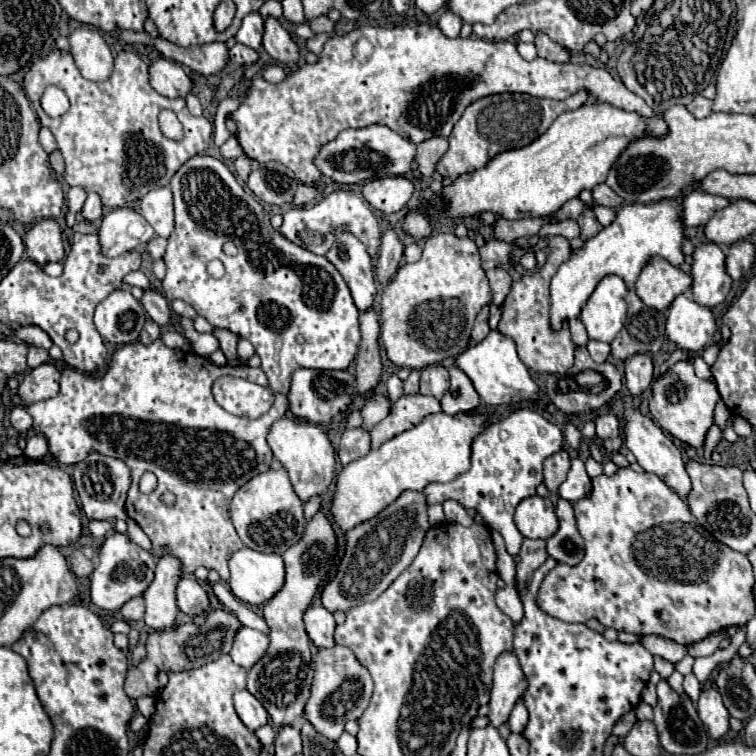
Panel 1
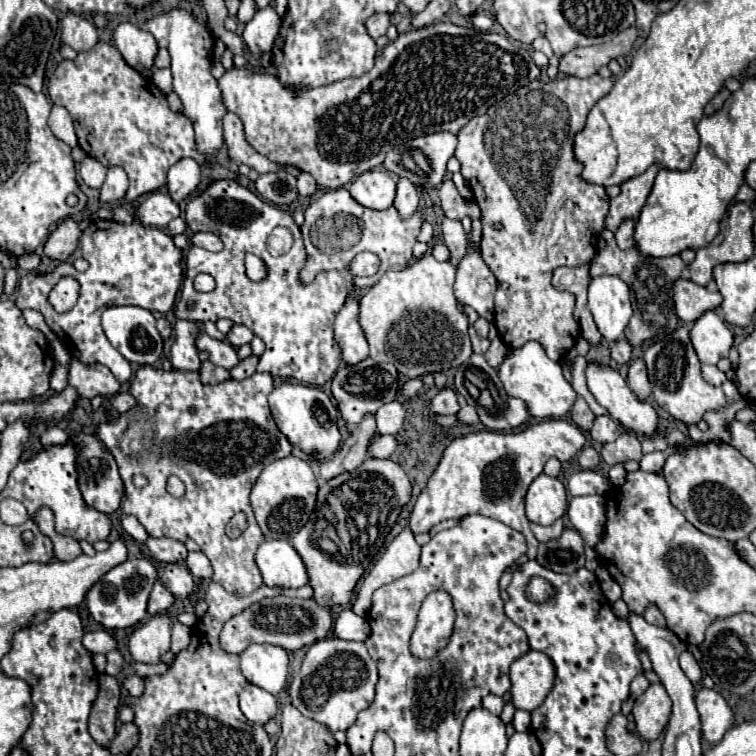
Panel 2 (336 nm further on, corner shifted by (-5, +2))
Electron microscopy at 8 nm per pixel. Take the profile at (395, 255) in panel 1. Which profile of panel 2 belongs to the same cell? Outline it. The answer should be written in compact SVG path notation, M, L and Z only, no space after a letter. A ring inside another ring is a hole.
M399 178L397 196L395 196L393 206L399 210L399 214L403 218L409 218L417 210L417 202L419 202L419 194L417 194L417 188L413 186L413 182L409 182L407 178Z

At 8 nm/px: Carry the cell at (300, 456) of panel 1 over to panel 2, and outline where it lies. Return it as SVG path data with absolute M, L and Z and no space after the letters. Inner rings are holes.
M281 382L269 394L269 408L279 430L289 438L289 442L305 452L315 452L319 458L331 458L339 448L341 434L337 430L337 406L331 398L317 386L299 382Z

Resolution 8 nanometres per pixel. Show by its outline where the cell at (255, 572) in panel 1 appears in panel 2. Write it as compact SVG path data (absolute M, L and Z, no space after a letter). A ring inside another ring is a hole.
M265 540L255 560L267 586L301 588L309 582L303 558L287 540Z

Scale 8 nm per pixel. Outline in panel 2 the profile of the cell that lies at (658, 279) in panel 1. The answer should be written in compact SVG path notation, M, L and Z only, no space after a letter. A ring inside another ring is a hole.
M677 280L673 284L673 300L675 300L675 312L681 322L691 324L707 310L715 310L721 306L721 294L711 292L691 280Z

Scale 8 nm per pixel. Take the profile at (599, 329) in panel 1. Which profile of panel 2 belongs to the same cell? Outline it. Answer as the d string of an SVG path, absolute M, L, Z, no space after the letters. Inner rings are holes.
M597 276L589 284L589 310L601 336L617 342L633 314L629 286L617 276Z

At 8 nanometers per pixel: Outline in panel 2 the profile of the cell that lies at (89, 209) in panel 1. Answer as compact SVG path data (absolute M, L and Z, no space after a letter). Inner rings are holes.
M109 166L107 168L107 178L105 184L101 186L101 202L115 204L125 196L127 190L127 174L121 170L121 166Z

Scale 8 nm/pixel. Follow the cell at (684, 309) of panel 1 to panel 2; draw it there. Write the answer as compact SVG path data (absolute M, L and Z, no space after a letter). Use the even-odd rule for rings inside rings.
M705 312L691 326L691 342L701 364L717 364L729 356L733 346L733 334L717 312Z

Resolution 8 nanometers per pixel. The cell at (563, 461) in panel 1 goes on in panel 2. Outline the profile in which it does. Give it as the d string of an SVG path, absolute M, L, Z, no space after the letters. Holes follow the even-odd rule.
M585 446L585 448L581 450L581 454L579 454L577 460L579 460L581 468L585 468L585 470L595 470L595 468L599 466L599 462L601 462L599 452L597 452L593 446Z

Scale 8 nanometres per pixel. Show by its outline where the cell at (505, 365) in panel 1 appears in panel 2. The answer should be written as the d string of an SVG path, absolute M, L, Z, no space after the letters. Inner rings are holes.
M527 342L523 348L513 350L513 354L507 356L499 366L499 376L505 392L513 398L521 398L527 404L529 414L535 418L563 418L569 414L577 398L575 390L565 380L561 366L547 358L539 342Z

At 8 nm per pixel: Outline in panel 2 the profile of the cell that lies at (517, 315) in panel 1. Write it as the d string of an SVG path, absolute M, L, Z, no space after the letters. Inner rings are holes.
M593 74L589 78L575 78L575 76L559 76L555 80L549 80L549 82L531 82L529 86L523 86L519 90L515 90L513 94L509 94L509 98L501 102L501 106L497 110L493 110L495 114L483 114L483 116L477 116L473 118L465 128L459 130L457 138L459 138L459 144L455 148L455 156L459 158L461 162L461 174L465 176L465 180L469 182L471 190L473 190L473 198L475 202L479 204L481 208L481 220L483 220L483 240L481 240L481 256L483 260L487 262L487 266L491 268L491 272L495 274L497 278L497 292L495 292L495 326L499 330L499 336L503 338L503 342L509 346L509 348L521 348L525 342L529 340L535 340L539 342L547 356L555 362L559 362L563 356L567 356L567 352L573 348L573 344L577 342L579 338L579 324L575 322L573 318L573 306L575 306L575 296L569 294L569 292L559 292L553 284L551 284L551 276L553 276L553 270L559 268L559 266L581 266L581 264L587 264L593 260L595 256L595 248L597 248L597 240L599 240L599 234L603 230L603 222L605 222L605 216L609 212L609 196L605 192L603 186L597 186L597 184L591 184L591 182L585 182L581 178L581 162L577 162L575 154L573 154L573 138L579 130L585 128L585 118L589 114L589 110L597 104L597 100L601 100L605 94L609 94L609 90L613 88L615 84L615 76L609 76L609 78L601 78L599 74Z

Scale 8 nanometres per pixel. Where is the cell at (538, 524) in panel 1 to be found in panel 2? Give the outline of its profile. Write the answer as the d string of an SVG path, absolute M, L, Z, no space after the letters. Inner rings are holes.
M539 474L525 498L527 518L535 524L549 526L567 512L567 490L559 478Z

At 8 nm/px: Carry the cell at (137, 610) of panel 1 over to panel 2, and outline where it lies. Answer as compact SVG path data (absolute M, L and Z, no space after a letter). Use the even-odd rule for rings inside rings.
M157 580L155 586L153 586L153 592L149 596L149 616L167 612L175 602L177 602L177 598Z

